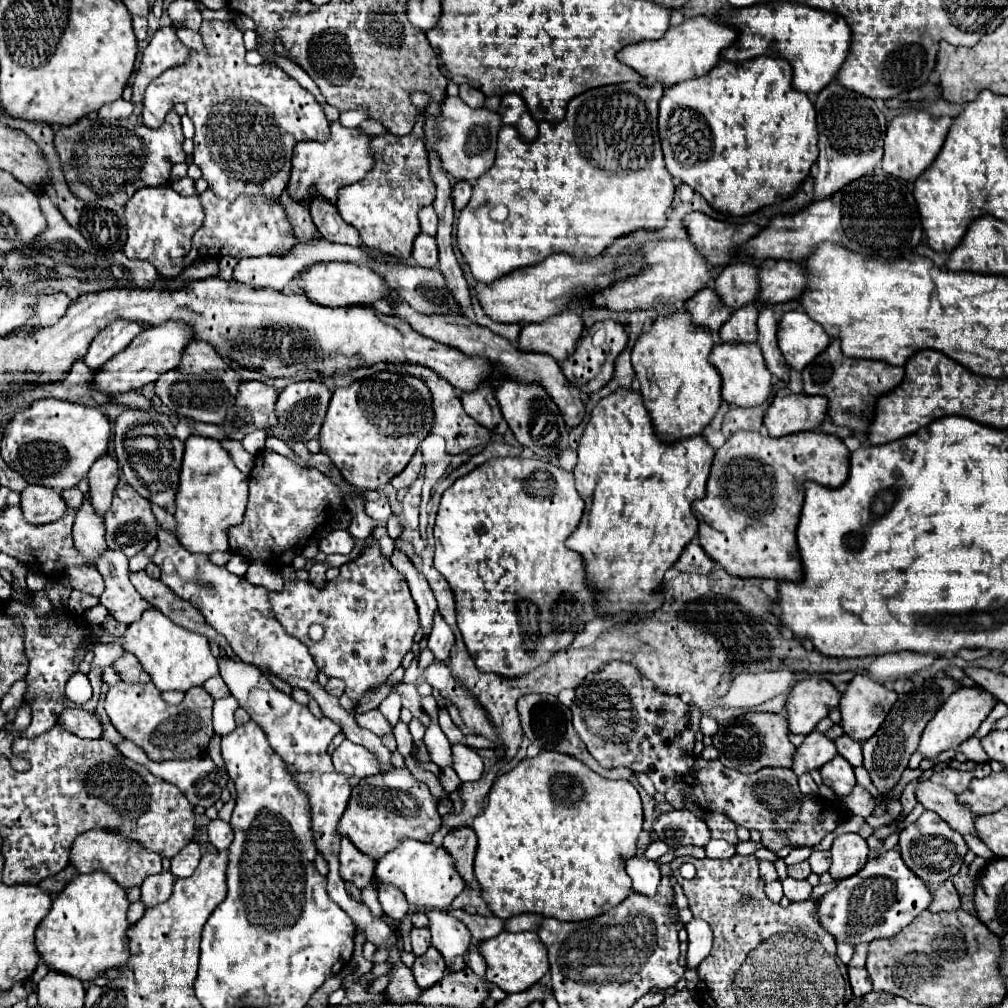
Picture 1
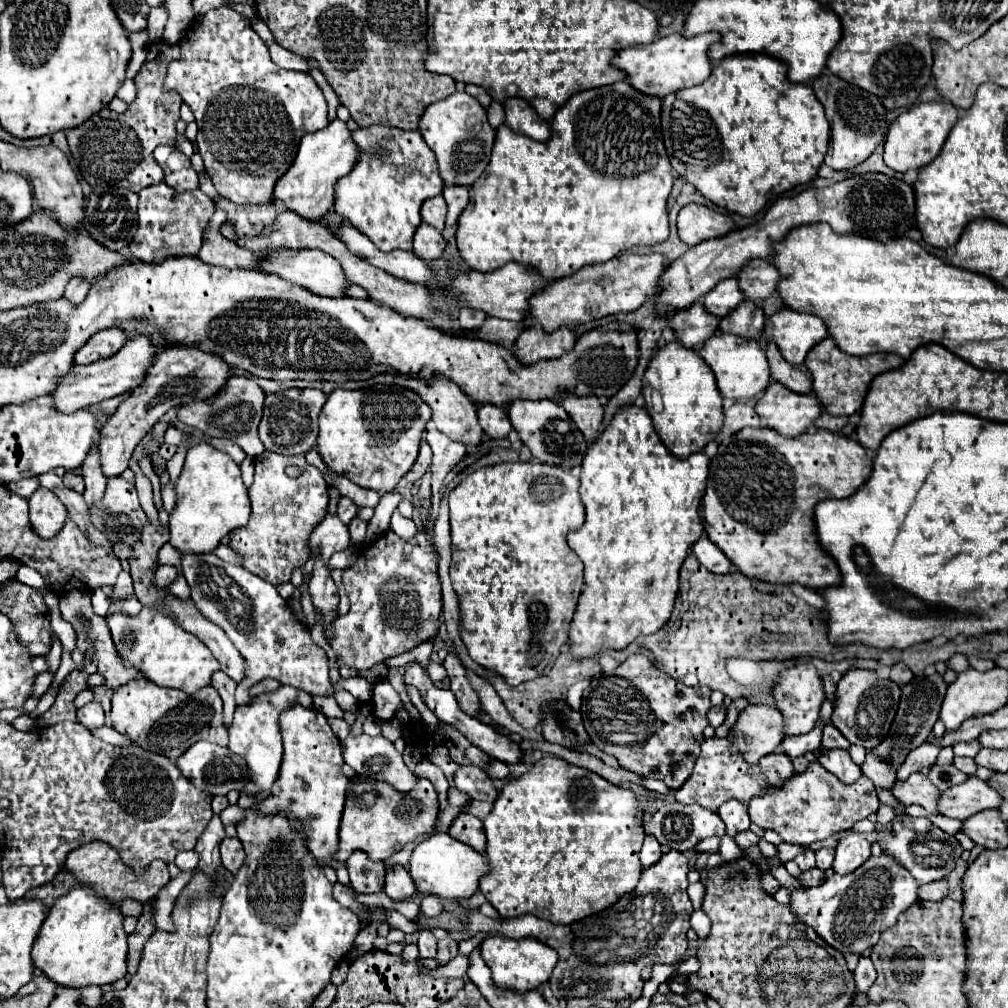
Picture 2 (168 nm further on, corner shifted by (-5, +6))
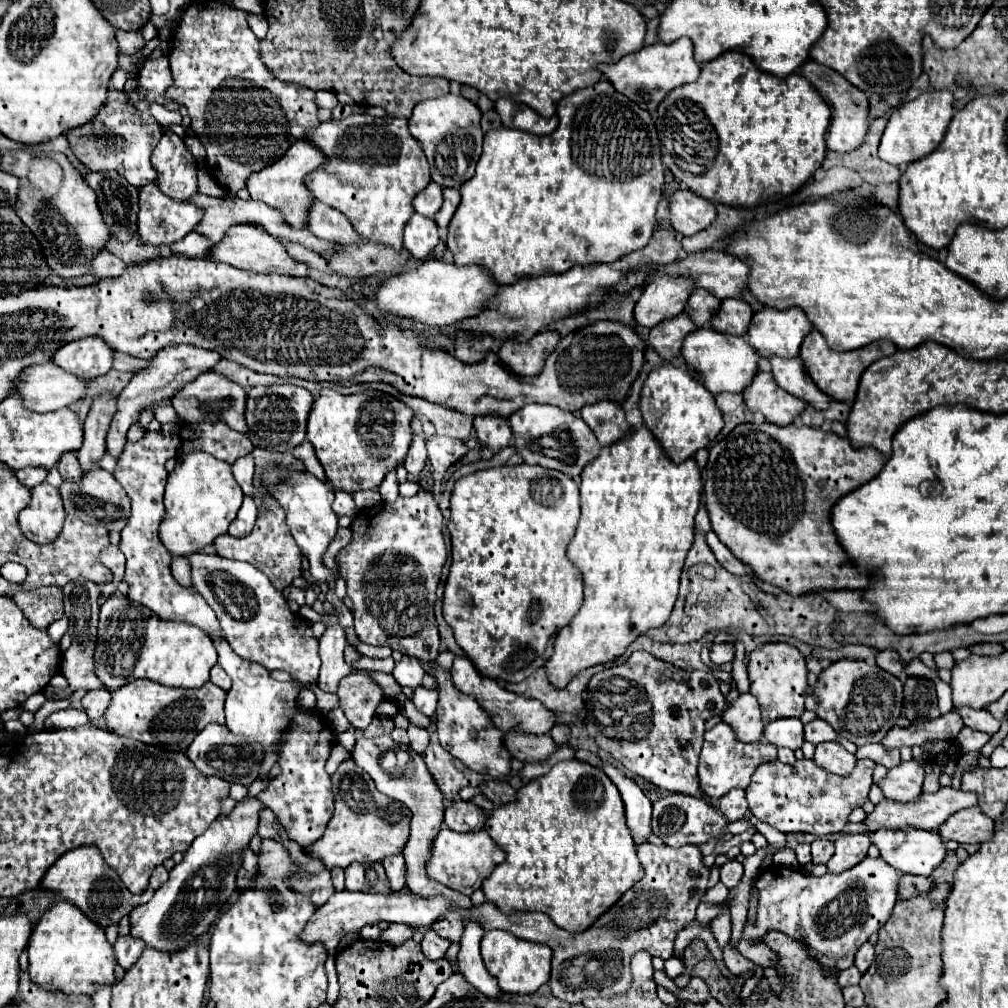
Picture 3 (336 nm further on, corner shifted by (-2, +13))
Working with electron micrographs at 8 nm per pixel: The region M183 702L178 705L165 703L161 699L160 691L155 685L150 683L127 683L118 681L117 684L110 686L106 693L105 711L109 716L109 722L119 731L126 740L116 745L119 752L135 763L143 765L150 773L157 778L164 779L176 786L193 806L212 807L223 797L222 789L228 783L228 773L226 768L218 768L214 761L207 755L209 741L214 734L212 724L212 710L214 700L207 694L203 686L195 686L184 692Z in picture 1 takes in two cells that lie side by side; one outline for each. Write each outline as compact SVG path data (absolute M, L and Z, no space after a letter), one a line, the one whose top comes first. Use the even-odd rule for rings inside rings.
M120 680L106 693L105 711L121 736L141 747L150 761L162 763L207 755L214 734L214 700L203 686L195 686L184 694L183 702L171 705L161 699L159 689L152 682L142 684Z
M125 740L116 745L119 752L125 757L133 760L135 763L143 765L150 773L156 775L157 778L164 779L176 786L193 806L212 807L223 797L222 789L226 788L228 783L228 773L226 768L218 768L214 761L208 755L194 757L186 760L163 761L162 763L150 761L147 754L141 750L141 747L135 745L133 741Z

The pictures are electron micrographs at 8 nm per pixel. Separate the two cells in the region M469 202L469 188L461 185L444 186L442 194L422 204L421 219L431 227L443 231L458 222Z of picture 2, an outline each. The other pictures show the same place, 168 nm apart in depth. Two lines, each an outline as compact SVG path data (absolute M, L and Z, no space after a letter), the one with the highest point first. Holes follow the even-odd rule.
M461 185L444 186L442 194L447 203L445 227L452 227L458 222L462 211L468 206L469 188Z
M443 194L435 195L422 204L421 219L431 227L443 231L447 217L447 203Z

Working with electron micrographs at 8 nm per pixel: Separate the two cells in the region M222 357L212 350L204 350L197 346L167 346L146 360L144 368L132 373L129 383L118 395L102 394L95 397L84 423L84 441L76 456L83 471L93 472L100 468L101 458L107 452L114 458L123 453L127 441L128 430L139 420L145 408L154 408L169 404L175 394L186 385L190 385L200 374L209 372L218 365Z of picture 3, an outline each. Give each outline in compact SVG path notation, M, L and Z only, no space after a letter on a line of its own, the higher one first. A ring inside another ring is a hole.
M181 344L158 350L153 358L146 360L144 368L132 373L129 383L116 395L116 411L106 436L106 452L114 458L118 458L128 442L126 438L128 430L139 420L139 415L145 408L169 404L175 394L186 385L190 385L200 374L214 369L221 360L219 353L197 346Z
M102 394L95 397L93 405L88 412L84 423L84 441L80 450L76 453L76 456L80 462L81 469L83 471L93 472L94 469L100 468L101 458L106 453L106 436L109 431L111 419L116 411L116 395Z

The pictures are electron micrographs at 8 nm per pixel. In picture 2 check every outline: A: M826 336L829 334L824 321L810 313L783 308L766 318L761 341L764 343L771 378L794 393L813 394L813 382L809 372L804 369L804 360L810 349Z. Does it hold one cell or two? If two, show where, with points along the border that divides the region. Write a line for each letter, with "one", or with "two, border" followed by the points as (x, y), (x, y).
A: two, border (764, 344), (773, 343), (786, 360), (803, 367)

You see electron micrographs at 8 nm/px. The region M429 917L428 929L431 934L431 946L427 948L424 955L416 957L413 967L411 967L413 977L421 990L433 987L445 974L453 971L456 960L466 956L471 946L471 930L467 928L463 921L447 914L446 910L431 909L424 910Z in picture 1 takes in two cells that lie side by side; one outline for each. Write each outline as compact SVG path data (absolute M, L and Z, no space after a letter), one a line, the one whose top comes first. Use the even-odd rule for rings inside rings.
M424 910L429 917L428 929L431 934L431 946L445 960L446 972L453 971L456 960L466 956L471 946L471 930L463 921L447 914L446 910Z
M433 946L428 947L424 955L416 957L411 970L421 990L433 987L447 974L445 960Z

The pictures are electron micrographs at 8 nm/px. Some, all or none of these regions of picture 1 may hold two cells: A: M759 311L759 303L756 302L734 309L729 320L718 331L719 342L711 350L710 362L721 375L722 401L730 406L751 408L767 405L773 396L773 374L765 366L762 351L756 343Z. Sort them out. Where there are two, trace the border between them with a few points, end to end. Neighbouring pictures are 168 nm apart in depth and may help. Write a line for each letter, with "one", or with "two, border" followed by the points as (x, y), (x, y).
A: two, border (719, 341), (737, 342), (755, 343)

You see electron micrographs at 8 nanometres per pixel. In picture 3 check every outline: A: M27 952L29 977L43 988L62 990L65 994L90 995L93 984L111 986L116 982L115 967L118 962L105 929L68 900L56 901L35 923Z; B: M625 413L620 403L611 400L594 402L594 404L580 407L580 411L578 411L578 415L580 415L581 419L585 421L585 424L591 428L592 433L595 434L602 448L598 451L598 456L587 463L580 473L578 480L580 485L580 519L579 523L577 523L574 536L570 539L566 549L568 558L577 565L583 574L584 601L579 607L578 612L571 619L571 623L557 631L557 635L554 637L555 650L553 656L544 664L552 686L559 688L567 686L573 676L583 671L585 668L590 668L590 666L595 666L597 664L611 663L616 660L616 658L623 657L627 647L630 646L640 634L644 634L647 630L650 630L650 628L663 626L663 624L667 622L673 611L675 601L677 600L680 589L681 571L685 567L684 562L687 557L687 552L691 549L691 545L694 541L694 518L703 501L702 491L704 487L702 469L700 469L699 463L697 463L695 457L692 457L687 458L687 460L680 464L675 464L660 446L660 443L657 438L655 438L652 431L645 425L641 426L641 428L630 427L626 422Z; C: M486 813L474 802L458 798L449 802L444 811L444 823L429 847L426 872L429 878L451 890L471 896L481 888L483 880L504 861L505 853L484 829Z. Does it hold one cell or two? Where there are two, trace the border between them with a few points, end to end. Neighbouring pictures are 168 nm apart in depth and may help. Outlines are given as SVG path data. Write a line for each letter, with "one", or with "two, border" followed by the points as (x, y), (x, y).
A: one
B: two, border (630, 427), (618, 439), (610, 444), (601, 446)
C: two, border (443, 826), (445, 825), (450, 829), (460, 832), (474, 832), (484, 829)

